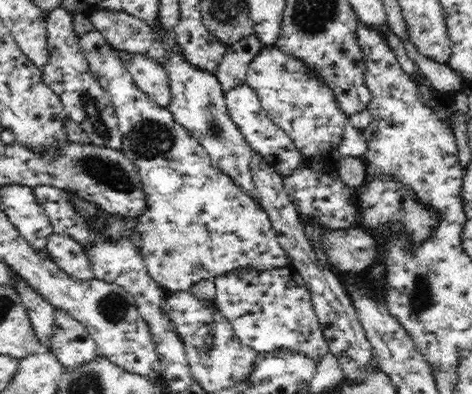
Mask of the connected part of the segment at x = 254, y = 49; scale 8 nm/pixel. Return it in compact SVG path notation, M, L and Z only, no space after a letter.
M252 32L246 38L229 45L216 69L223 89L227 91L233 83L245 82L248 67L268 47L270 45L264 44L262 37L257 32Z

